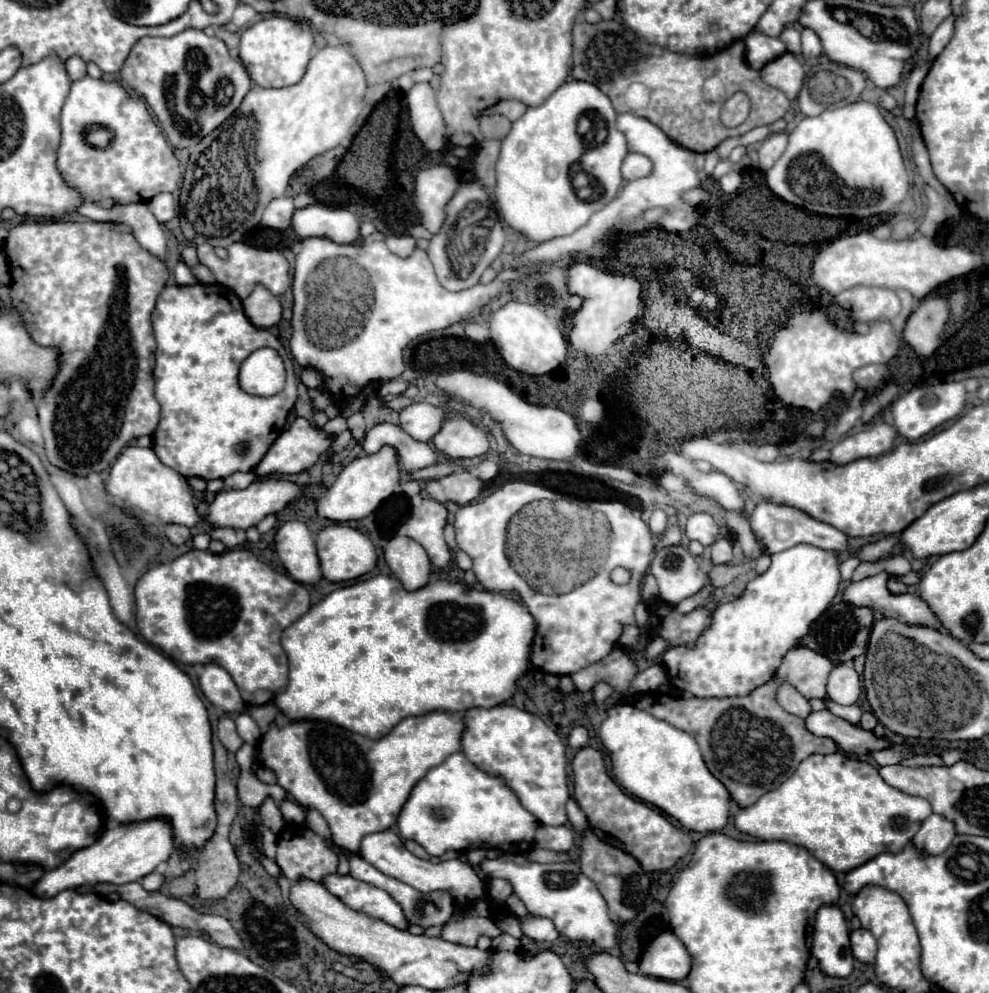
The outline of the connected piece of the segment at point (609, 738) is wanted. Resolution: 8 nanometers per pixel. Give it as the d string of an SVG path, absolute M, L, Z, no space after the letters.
M621 702L607 712L599 736L603 746L611 752L611 766L617 784L629 794L661 808L687 830L709 834L725 828L731 796L707 770L693 736L637 710L629 702Z

